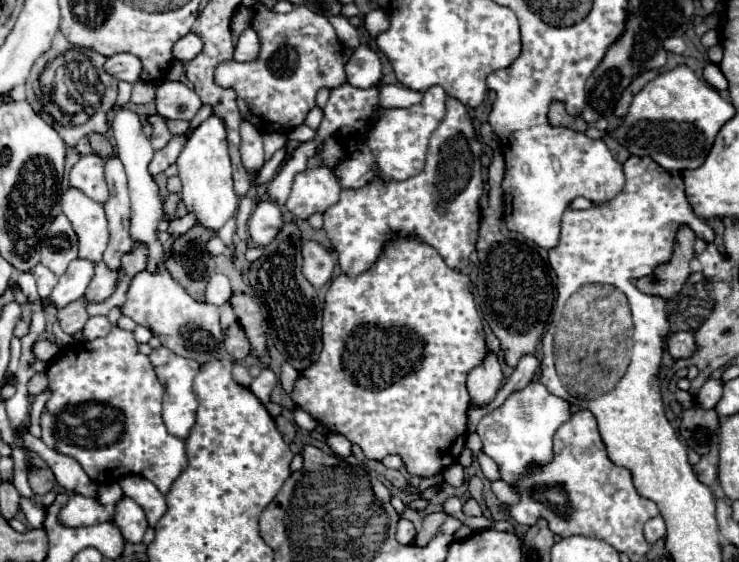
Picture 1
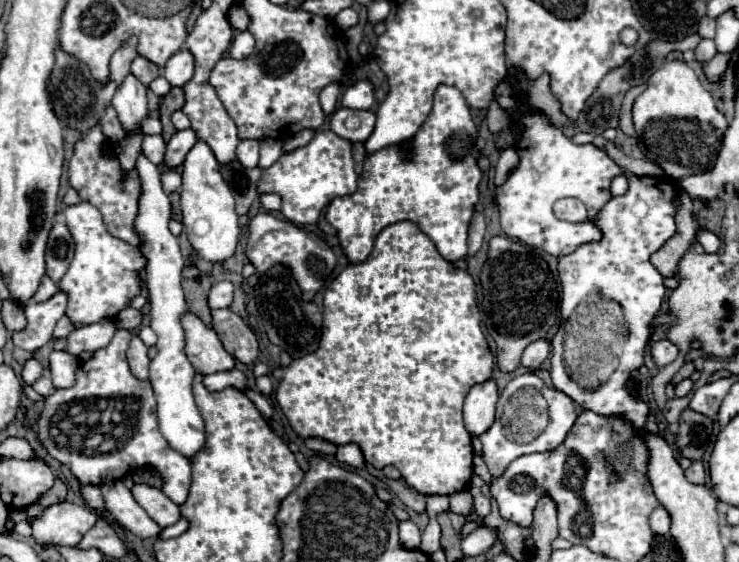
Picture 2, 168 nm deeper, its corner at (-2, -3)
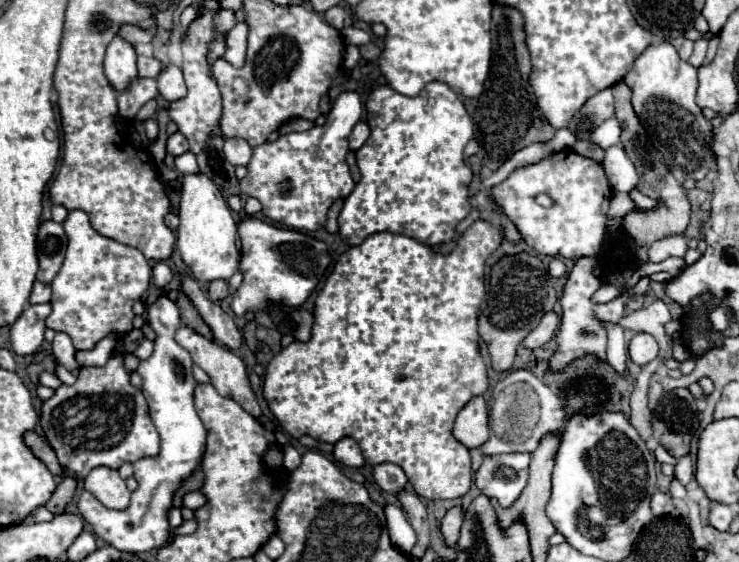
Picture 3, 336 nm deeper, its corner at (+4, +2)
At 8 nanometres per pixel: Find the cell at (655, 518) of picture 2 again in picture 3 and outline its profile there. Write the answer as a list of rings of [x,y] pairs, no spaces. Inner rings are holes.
[[[656,491],[652,495],[652,513],[654,513],[654,517],[660,517],[660,515],[666,515],[666,513],[672,513],[672,511],[674,511],[672,497],[668,493]]]

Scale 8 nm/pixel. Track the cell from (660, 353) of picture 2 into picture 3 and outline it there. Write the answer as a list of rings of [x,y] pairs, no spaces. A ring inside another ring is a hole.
[[[636,333],[628,345],[628,353],[636,365],[644,365],[658,355],[658,343],[648,333]]]

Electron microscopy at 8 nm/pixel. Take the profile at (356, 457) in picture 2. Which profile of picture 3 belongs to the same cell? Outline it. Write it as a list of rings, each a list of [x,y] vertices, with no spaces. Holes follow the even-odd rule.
[[[344,437],[334,445],[334,457],[338,463],[342,463],[346,467],[362,467],[364,465],[362,451],[360,451],[358,443],[350,437]]]

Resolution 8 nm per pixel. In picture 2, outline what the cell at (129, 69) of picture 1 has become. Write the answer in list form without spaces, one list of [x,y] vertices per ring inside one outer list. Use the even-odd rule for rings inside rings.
[[[142,56],[134,58],[134,66],[130,66],[130,72],[132,72],[144,86],[148,86],[154,78],[158,78],[158,76],[162,74],[162,70],[160,70],[156,64],[148,62],[148,60],[142,58]]]

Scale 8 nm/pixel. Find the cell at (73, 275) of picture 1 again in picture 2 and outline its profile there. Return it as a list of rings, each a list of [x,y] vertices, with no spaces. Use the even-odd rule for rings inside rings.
[[[62,290],[46,302],[32,302],[30,306],[26,302],[24,312],[28,324],[22,332],[12,334],[14,346],[32,352],[44,346],[52,338],[52,330],[56,322],[66,314],[66,302],[68,302],[68,294]]]

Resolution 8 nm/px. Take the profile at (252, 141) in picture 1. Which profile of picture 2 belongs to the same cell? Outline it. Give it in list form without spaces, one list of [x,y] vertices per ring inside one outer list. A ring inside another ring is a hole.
[[[240,140],[238,148],[236,148],[236,156],[238,162],[246,168],[256,168],[258,166],[258,158],[260,158],[260,142],[258,140]]]

